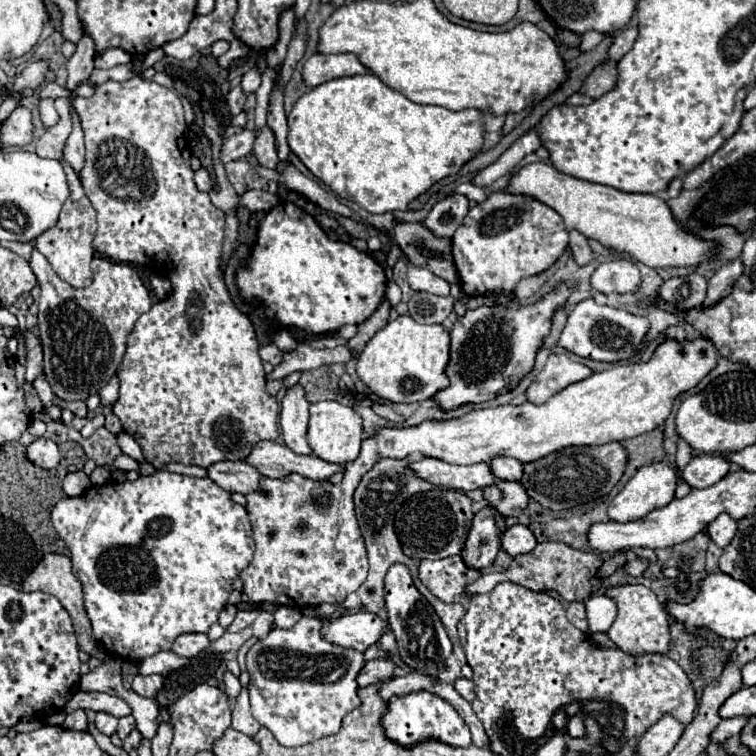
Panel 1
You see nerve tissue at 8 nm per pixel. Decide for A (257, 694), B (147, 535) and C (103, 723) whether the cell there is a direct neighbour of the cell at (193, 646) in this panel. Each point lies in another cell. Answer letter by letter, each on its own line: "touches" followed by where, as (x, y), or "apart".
A: apart
B: touches (184, 633)
C: apart

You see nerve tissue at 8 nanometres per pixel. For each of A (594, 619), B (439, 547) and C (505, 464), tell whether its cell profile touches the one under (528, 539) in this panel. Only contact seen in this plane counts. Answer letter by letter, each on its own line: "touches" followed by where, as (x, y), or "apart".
A: apart
B: apart
C: apart

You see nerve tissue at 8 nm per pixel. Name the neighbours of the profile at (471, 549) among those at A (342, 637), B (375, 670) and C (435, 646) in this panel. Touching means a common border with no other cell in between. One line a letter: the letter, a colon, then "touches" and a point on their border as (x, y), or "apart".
A: apart
B: apart
C: apart

